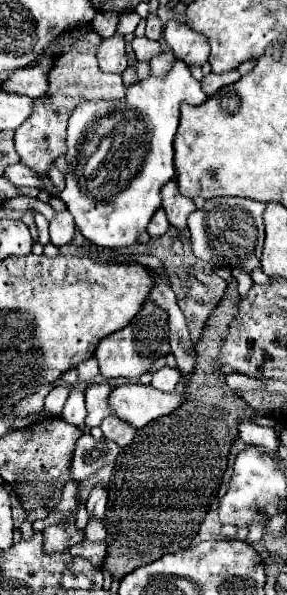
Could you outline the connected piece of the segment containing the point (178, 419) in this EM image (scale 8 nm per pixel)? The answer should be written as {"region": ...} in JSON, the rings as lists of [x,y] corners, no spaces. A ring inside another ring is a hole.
{"region":[[[233,280],[227,286],[221,304],[207,320],[203,334],[197,342],[195,372],[185,376],[187,402],[169,416],[161,416],[149,422],[147,426],[143,426],[141,430],[137,430],[133,442],[127,446],[127,452],[123,448],[113,466],[103,468],[95,478],[85,482],[85,486],[105,484],[105,488],[109,490],[109,502],[105,514],[107,556],[103,562],[103,570],[107,570],[113,578],[123,578],[133,568],[155,562],[167,552],[177,552],[195,546],[199,542],[197,536],[201,534],[201,528],[208,529],[215,539],[219,538],[222,524],[219,521],[217,506],[228,490],[235,458],[239,450],[246,447],[239,437],[237,426],[241,420],[251,420],[251,416],[257,414],[257,410],[249,408],[241,400],[241,396],[225,384],[221,362],[217,362],[221,354],[221,338],[225,338],[229,322],[237,316],[237,302],[239,302],[239,292],[237,292],[237,282]]]}

